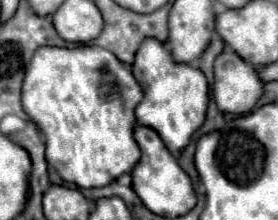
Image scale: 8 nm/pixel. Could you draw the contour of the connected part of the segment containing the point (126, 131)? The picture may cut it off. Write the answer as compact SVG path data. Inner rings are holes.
M43 46L35 52L27 72L25 72L25 80L23 80L23 110L27 112L27 116L39 126L39 130L43 132L45 136L45 142L47 142L47 162L49 166L53 166L59 176L65 180L65 182L73 182L77 184L79 188L95 188L95 186L107 186L109 182L117 180L121 174L125 172L131 172L133 166L137 164L139 160L139 146L137 142L133 140L133 128L135 128L135 106L141 102L143 98L143 90L141 86L137 84L137 80L133 78L133 74L129 70L123 68L125 64L117 60L115 54L111 54L109 50L105 48L99 48L99 46L77 46L77 48L53 48L53 46Z

